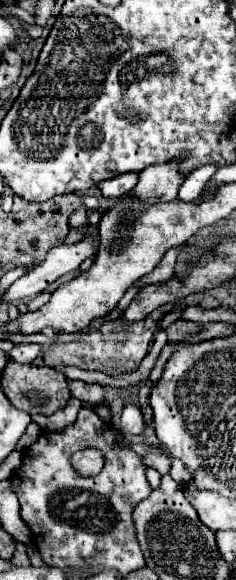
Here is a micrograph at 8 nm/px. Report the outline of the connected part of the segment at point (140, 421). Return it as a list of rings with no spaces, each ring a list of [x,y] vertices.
[[[132,404],[124,406],[124,412],[118,422],[118,432],[122,432],[122,440],[126,440],[126,448],[128,448],[128,434],[140,434],[142,428],[144,428],[144,418],[140,410]]]

